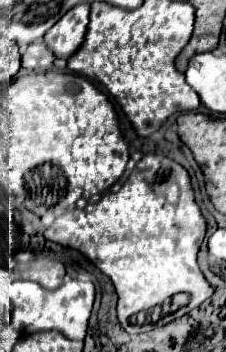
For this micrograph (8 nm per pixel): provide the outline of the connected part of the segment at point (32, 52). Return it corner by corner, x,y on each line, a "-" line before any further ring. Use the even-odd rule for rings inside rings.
37,40
23,54
23,68
47,72
53,68
53,60
55,60
55,54
45,46
45,42

